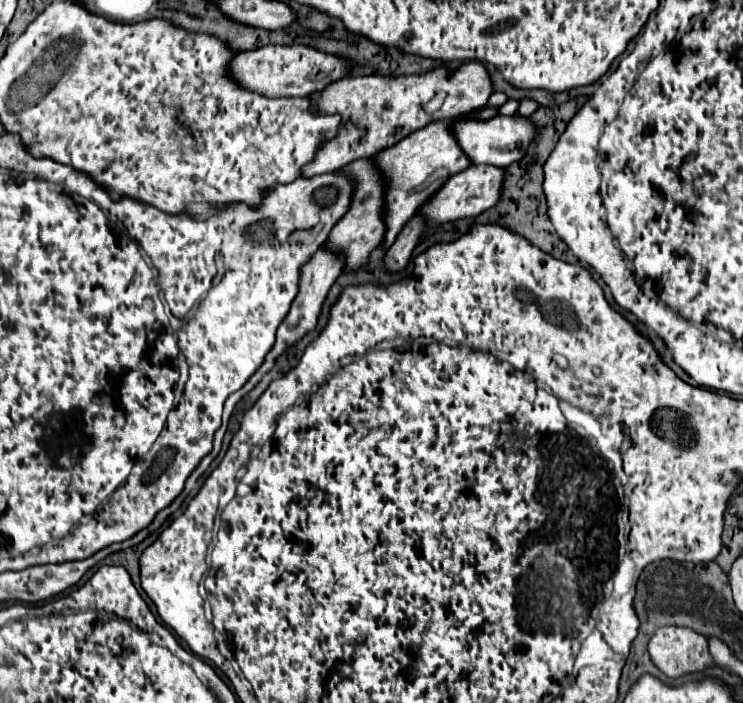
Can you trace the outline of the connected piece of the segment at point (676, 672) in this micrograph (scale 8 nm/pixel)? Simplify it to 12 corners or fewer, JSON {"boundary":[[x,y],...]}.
{"boundary":[[689,627],[657,629],[653,663],[667,675],[715,666],[707,637]]}

